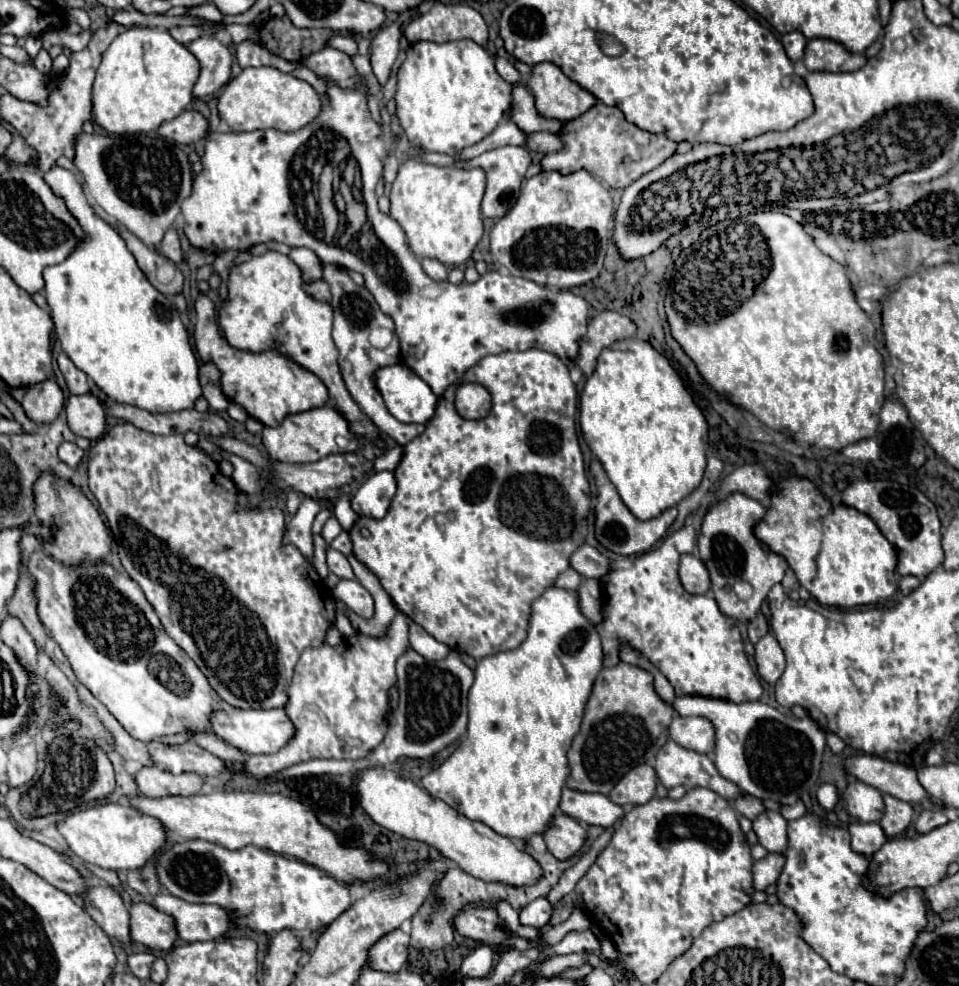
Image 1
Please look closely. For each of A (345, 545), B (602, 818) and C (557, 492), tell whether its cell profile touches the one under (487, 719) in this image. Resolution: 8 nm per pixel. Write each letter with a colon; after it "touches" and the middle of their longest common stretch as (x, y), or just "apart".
A: apart
B: touches (560, 797)
C: touches (527, 630)

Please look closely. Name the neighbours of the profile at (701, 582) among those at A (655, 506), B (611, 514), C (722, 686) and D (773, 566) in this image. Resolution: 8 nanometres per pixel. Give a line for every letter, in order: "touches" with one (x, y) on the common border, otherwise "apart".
A: apart
B: apart
C: touches (682, 583)
D: touches (707, 570)

